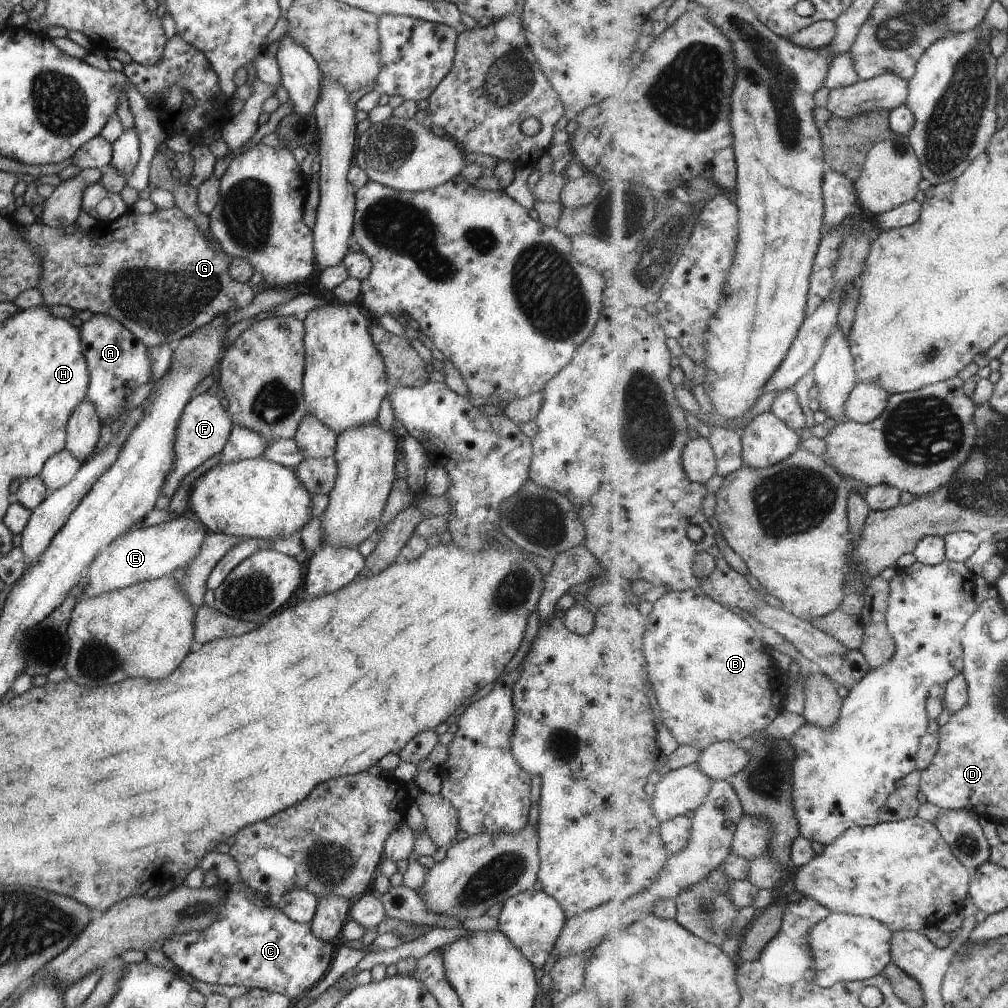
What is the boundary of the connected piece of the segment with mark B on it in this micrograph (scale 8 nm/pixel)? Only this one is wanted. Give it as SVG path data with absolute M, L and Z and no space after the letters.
M699 589L666 592L654 603L648 605L646 612L647 630L646 636L644 637L644 653L646 654L648 662L648 678L650 686L652 687L652 696L656 704L656 711L661 712L664 723L669 727L672 734L675 735L676 741L680 745L696 746L704 751L713 743L747 743L747 736L751 736L753 732L767 728L767 726L779 716L780 712L783 711L783 701L785 700L785 693L789 687L786 684L785 673L777 667L778 662L770 654L771 649L761 641L758 632L749 626L747 619L741 618L741 616L732 612L731 609L716 603Z

